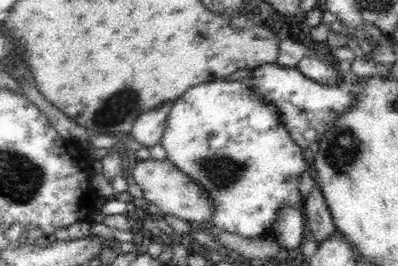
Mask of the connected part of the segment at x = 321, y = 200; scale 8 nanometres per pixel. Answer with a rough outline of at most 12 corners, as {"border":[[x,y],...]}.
{"border":[[321,187],[303,200],[306,228],[316,243],[337,234]]}

